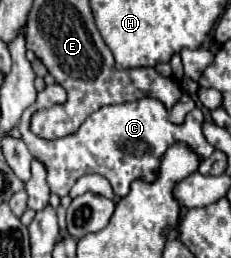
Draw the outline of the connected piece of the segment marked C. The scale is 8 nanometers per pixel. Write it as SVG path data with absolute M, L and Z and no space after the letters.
M60 84L46 86L44 92L38 94L36 102L28 106L18 120L18 130L22 134L22 140L26 142L32 156L46 166L48 186L58 196L66 196L70 188L74 186L74 182L84 174L100 174L108 178L108 182L114 188L114 194L126 196L132 180L136 178L152 180L154 178L162 152L166 152L166 148L178 140L188 142L194 148L194 152L198 152L202 158L208 158L214 152L214 146L202 134L204 116L198 108L194 108L188 114L182 126L176 126L168 120L168 110L164 108L164 104L154 98L142 98L136 102L102 106L90 118L84 120L84 124L78 128L76 134L70 134L62 140L42 140L34 136L30 132L30 116L36 110L50 108L62 102L66 102L66 90Z

